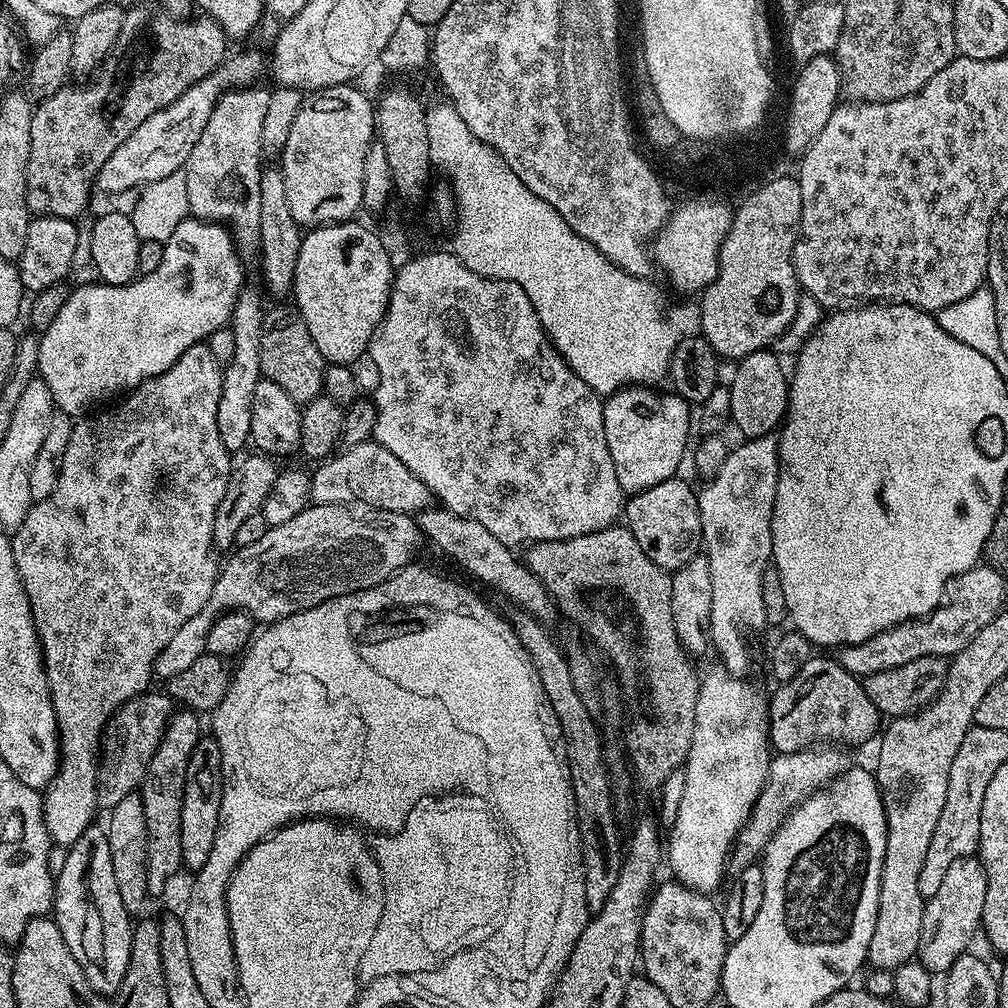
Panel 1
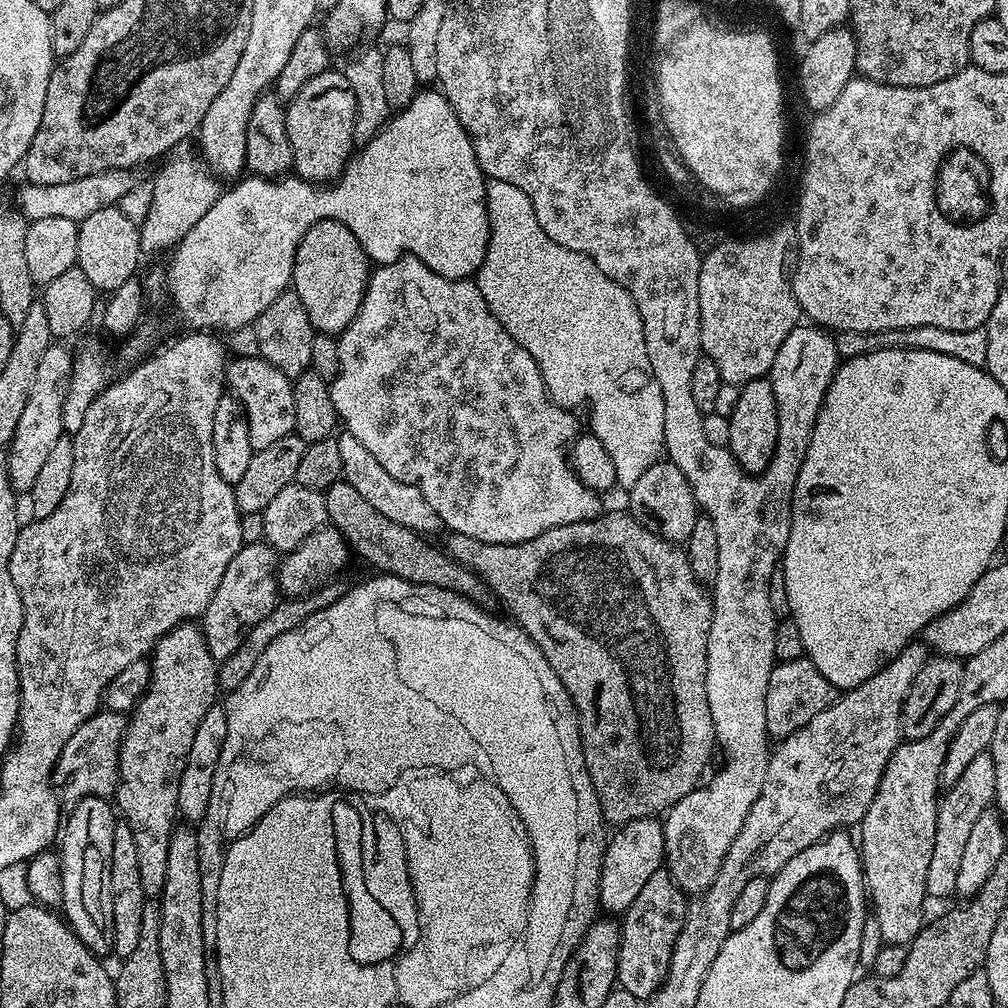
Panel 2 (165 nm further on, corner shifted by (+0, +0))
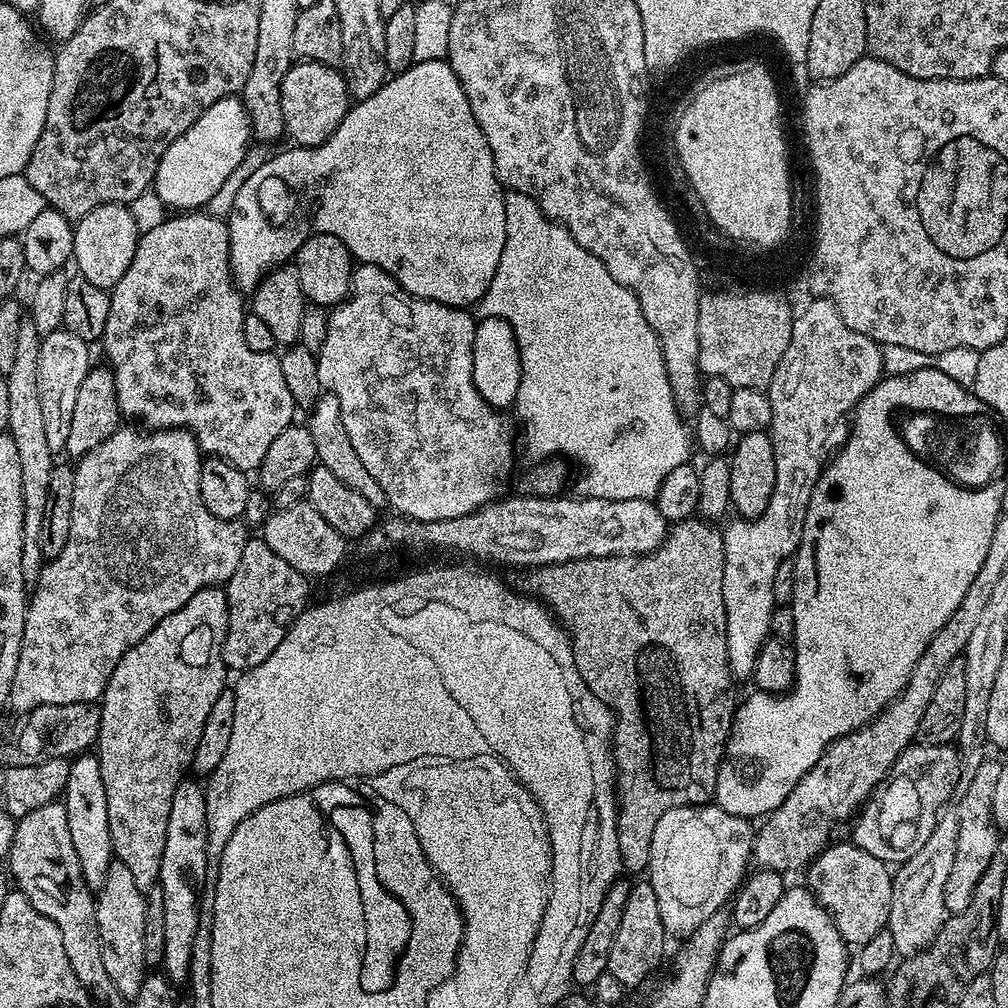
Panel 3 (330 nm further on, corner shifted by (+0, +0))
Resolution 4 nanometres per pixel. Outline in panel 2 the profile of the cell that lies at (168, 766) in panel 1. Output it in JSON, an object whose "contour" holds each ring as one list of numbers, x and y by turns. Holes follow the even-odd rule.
{"contour":[[185,622,170,630,157,642,150,653,150,663,150,686,127,717,128,728,124,732,124,741,120,747,120,773,114,804,123,823,130,826,134,846,138,849,141,893,145,897,156,898,166,886,166,861,170,855,172,829,178,824,178,782,182,782,182,770,186,770,186,754,190,754,194,733,202,723,206,710,210,710,210,706,218,700,218,662,206,646,203,627]]}

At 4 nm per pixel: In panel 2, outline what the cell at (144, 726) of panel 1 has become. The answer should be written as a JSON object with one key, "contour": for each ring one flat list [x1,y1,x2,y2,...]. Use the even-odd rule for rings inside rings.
{"contour":[[101,710,95,712,86,722,82,722,82,726,74,730,74,734,70,734,70,742,62,746,62,754,58,758,56,769,52,772,52,787,56,790,56,799,60,801,61,809,70,810,78,806,78,802,86,796,115,797,120,773,120,747,127,728,128,721,125,713]]}

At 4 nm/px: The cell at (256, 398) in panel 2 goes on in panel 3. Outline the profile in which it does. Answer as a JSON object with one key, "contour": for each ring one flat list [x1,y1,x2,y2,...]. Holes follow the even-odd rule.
{"contour":[[188,210,183,214,169,215,162,226,155,230,143,233,134,250,134,262,122,278,110,289,110,318,106,318,106,330,102,337,104,352,108,355,107,363,114,374,114,386,116,397,121,413,125,417,140,416,139,423,145,429,155,430,157,428,186,428,196,438,196,445,201,453,208,456,221,456,226,462,238,466,243,472,251,473,259,469,262,458,266,458,266,450,274,443,274,438,282,434,294,423,294,414,298,409,294,398,290,398,290,389,286,386,286,378,282,375,280,357,275,351,259,352,250,350,246,341,242,339,242,318,246,311,246,300,240,296,235,283,230,279,228,266,228,226,221,217,213,216,204,210]]}

